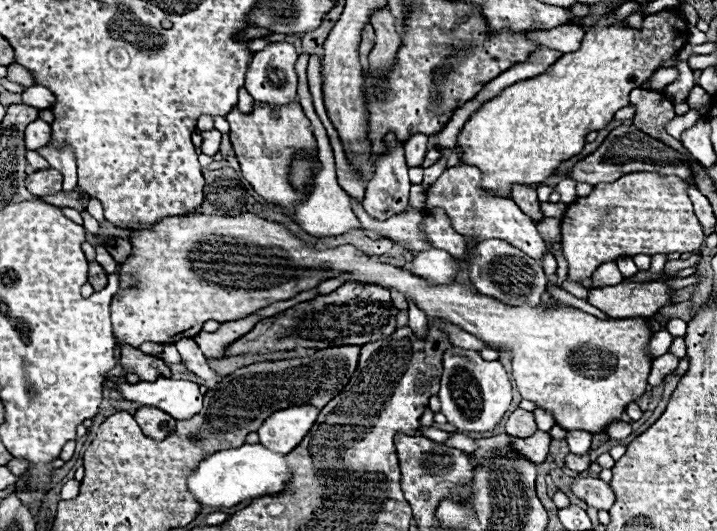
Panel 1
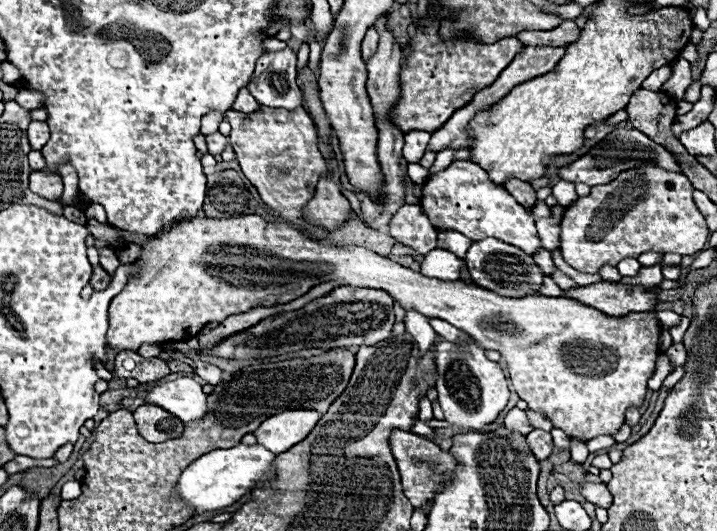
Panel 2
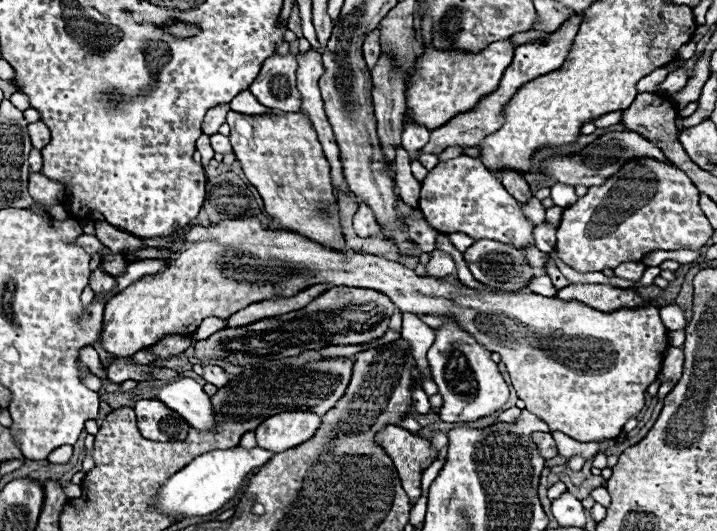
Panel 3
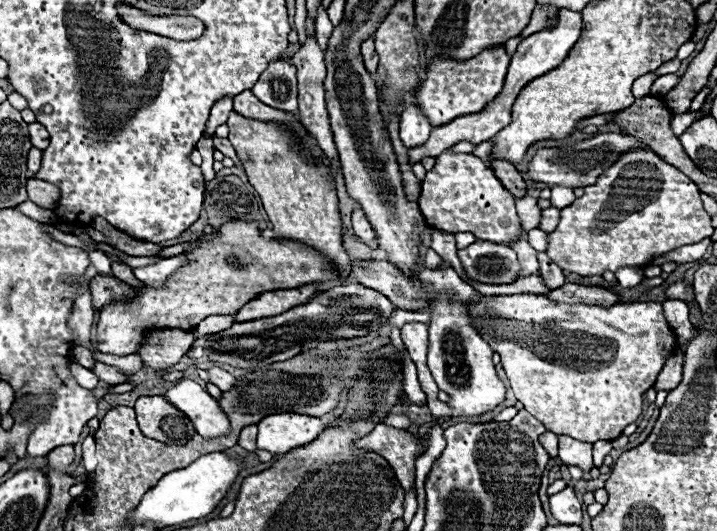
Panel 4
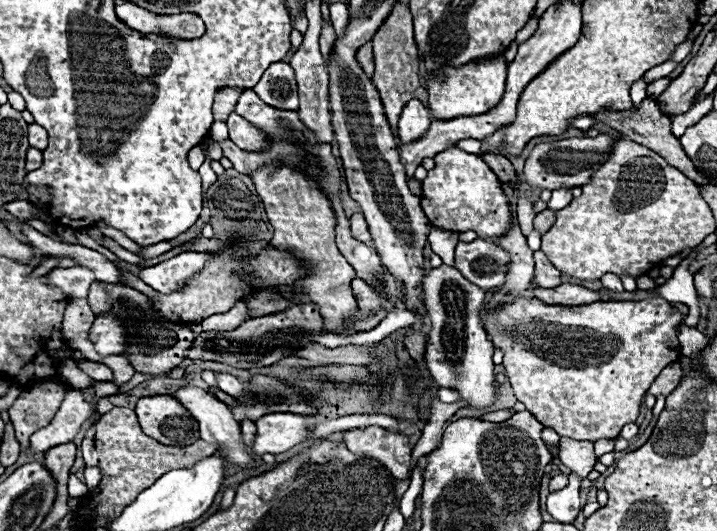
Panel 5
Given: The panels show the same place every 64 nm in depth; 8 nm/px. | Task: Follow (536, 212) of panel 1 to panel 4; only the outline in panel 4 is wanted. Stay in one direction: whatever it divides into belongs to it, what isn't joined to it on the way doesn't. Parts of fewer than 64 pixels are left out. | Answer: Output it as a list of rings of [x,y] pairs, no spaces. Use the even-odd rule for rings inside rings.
[[[492,160],[490,162],[494,174],[498,176],[498,180],[504,184],[506,190],[510,190],[516,198],[522,198],[526,194],[526,184],[522,180],[522,176],[518,174],[518,170],[506,162],[506,160]]]

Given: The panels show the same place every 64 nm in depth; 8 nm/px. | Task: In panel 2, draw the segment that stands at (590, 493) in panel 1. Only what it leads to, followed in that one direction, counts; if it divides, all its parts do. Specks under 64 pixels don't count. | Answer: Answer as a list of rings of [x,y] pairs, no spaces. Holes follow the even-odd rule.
[[[588,482],[582,486],[582,494],[586,496],[588,502],[596,504],[596,506],[602,506],[602,508],[608,508],[612,504],[612,494],[608,492],[608,488],[600,482],[600,484],[594,484],[594,482]]]

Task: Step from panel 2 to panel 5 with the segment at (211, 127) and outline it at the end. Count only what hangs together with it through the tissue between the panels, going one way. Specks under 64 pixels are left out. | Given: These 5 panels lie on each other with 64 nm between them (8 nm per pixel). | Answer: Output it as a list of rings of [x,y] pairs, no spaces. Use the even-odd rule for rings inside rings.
[[[226,86],[226,88],[218,90],[218,94],[214,98],[214,120],[226,120],[228,114],[234,112],[240,94],[242,94],[242,88]]]

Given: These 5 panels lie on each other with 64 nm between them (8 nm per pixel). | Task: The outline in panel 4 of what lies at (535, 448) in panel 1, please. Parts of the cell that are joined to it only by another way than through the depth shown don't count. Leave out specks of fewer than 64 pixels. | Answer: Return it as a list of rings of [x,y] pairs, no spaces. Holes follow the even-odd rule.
[[[544,432],[544,434],[540,434],[540,442],[542,442],[542,446],[548,450],[550,458],[556,458],[556,456],[558,456],[558,436],[556,436],[556,434]]]

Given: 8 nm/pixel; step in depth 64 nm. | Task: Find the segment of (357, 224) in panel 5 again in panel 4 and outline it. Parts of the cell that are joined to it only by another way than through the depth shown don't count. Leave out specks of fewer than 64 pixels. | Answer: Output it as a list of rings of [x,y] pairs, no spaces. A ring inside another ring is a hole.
[[[356,210],[352,214],[352,230],[364,242],[374,240],[374,230],[372,230],[372,226],[370,226],[370,222],[368,222],[368,218],[366,218],[366,214],[362,210]]]

